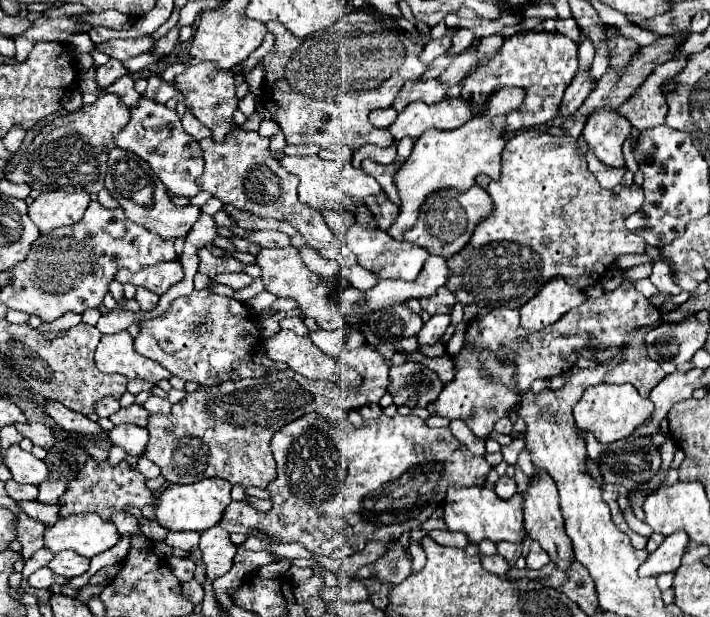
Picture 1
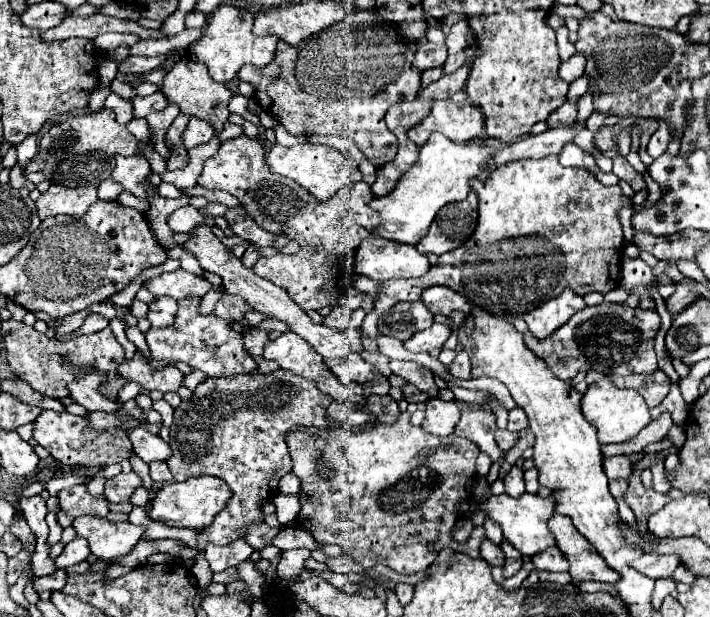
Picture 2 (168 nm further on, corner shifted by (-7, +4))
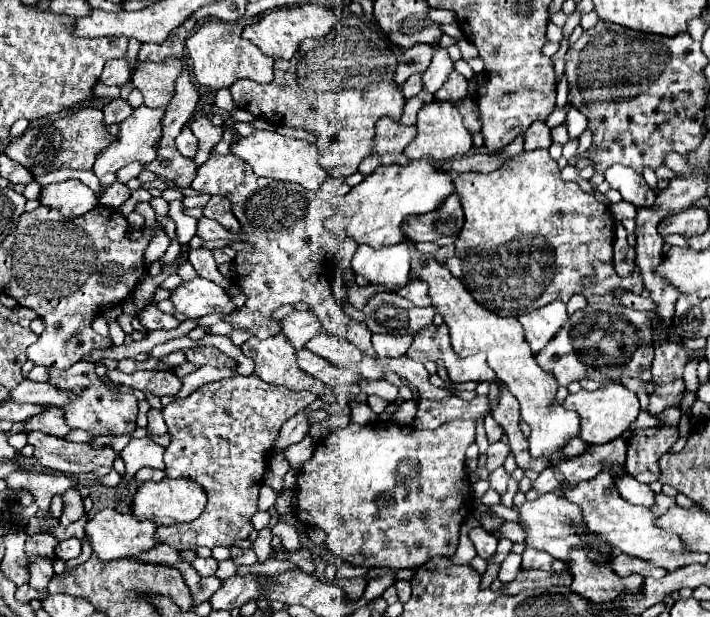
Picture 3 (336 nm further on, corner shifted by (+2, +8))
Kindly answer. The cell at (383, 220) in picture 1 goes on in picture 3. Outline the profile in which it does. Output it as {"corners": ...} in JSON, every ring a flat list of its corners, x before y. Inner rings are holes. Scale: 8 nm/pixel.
{"corners":[[384,116,376,124,376,146,372,154,358,166,358,172,368,176,384,164,406,164,408,158,404,156,404,148,414,136,416,126,404,126]]}

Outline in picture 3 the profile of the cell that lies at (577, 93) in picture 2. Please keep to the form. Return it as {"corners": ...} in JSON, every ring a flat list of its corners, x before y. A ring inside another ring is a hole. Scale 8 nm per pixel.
{"corners":[[566,104,566,106,556,106,556,110,546,118,546,124,552,126,552,128,556,128,558,124,562,124,562,122,566,120,568,110,570,110,570,104]]}

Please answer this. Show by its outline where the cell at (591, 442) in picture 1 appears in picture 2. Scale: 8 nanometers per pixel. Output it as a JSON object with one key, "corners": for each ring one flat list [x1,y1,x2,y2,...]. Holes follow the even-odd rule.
{"corners":[[615,456,603,464,609,480,629,480,633,476,633,462,627,456]]}

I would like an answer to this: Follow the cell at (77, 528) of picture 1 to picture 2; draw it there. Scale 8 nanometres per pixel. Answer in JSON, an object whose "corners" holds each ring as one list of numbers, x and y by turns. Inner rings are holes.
{"corners":[[79,516,75,518,73,528,79,538,89,542,91,552,107,562,129,554,145,534,145,526,135,526,131,522,111,522,99,516]]}

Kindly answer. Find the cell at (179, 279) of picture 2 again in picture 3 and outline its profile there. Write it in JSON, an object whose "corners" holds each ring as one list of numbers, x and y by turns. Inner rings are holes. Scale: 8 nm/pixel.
{"corners":[[194,278,182,282,182,286,170,290,170,300,178,312,184,312,188,318,200,318,212,312,230,314,236,306,226,296,226,292,206,278]]}

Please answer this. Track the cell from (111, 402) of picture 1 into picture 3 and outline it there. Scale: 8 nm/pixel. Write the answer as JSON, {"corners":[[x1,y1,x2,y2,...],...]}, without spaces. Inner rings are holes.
{"corners":[[24,378,18,388,12,390,14,402,32,402,32,404,50,404,50,406,66,406,66,392,58,392,50,382,32,382]]}

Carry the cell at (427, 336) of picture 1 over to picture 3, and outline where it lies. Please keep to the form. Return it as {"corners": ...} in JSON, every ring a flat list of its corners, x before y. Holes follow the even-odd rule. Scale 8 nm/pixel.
{"corners":[[416,332,402,334,402,336,374,334,372,336,372,346,374,346,374,350,376,350,378,356,404,356,406,350,410,348,414,336,416,336]]}

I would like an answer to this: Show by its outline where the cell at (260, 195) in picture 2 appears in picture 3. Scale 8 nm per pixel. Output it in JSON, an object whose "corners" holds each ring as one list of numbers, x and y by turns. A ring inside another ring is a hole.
{"corners":[[212,152,210,158,196,170,192,188,208,192,212,196,226,196,232,204,234,216,242,224,242,234,232,234,215,220,200,218,196,234,204,242,211,238,222,238,242,242,248,240,256,244,256,252,238,252,238,256,234,258,236,280,246,294,244,308,236,314,226,316,226,320,234,328,254,330,256,338,260,340,277,335,280,333,279,321,272,318,272,312,282,304,306,302,310,304,310,310,316,312,316,316,320,318,324,332,340,334,348,342,356,344,362,352,374,356,370,330,364,324,348,318,332,296,336,254,340,250,342,240,340,236,334,236,334,232,328,232,324,220,336,214,340,198,350,192,350,186,342,178,328,178,320,190,310,192,294,182,260,178,242,158,234,154,222,156,218,152]]}

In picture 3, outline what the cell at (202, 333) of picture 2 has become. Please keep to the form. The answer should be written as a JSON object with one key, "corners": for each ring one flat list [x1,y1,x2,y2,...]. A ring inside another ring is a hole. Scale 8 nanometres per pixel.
{"corners":[[196,346,196,348,184,348,182,354,186,356,188,362,194,366,216,366,216,368,236,368,236,360,228,358,224,352,220,352,214,346]]}

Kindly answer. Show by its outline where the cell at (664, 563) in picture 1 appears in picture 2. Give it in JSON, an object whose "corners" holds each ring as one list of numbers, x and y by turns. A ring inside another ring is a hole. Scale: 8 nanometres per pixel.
{"corners":[[643,554,641,558,633,560,631,566,641,574,657,580,657,578,669,578,673,570,679,566,679,558,665,554]]}

